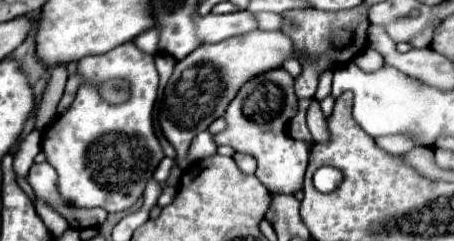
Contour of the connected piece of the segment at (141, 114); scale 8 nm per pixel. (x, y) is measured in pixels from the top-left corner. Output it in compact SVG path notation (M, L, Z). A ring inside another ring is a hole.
M124 42L106 54L82 58L78 62L78 72L84 76L84 84L78 88L68 112L58 116L44 130L42 152L46 156L46 162L58 174L58 192L66 204L74 208L104 208L106 212L128 210L142 196L146 182L152 178L156 166L164 158L160 142L154 142L156 136L152 124L152 110L158 96L158 70L154 66L154 56L136 48L134 42ZM110 78L128 78L132 94L126 104L112 106L100 98L96 86Z

